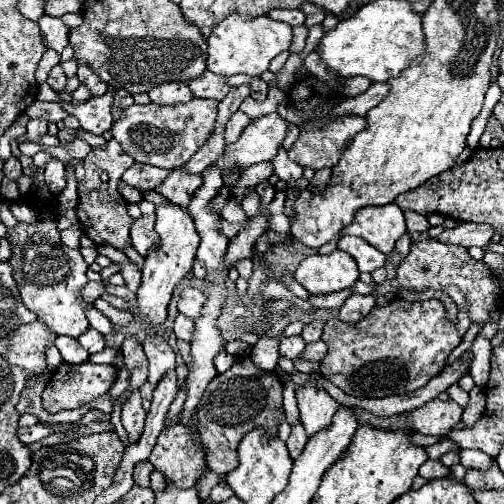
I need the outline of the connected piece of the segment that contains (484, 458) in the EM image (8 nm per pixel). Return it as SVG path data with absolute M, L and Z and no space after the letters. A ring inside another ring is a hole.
M461 450L459 456L461 456L461 464L463 464L465 468L487 470L487 468L493 466L493 458L487 456L485 452L479 452L479 450Z

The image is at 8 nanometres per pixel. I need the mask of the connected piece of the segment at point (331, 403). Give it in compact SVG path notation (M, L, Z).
M317 374L311 376L311 380L297 390L297 404L301 414L301 424L307 432L307 436L315 436L319 430L331 426L331 418L339 410L339 404L323 390L315 386Z

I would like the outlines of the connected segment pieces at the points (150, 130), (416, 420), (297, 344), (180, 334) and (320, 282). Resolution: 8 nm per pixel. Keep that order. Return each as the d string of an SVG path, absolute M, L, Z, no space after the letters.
M193 98L189 104L177 106L157 106L153 102L123 110L123 116L113 122L113 138L121 148L141 164L151 164L159 168L179 168L183 166L211 136L213 124L217 118L217 102L205 98Z
M431 400L421 408L415 408L407 414L409 430L429 434L429 436L447 436L453 426L461 420L463 410L453 400Z
M289 336L289 338L281 338L281 344L279 344L279 352L281 352L281 356L291 358L291 360L301 358L303 348L305 348L305 342L303 342L303 338L301 338L301 336Z
M181 312L177 314L175 318L175 326L173 326L173 332L179 340L191 340L191 334L193 334L193 320L191 318L185 318Z
M335 250L327 256L307 256L295 270L295 280L309 294L333 294L345 288L353 288L359 280L355 260L343 250Z

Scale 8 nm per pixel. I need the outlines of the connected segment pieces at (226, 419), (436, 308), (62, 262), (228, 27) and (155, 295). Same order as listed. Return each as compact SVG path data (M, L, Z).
M241 354L227 372L211 380L195 412L195 424L201 430L203 448L209 452L207 454L209 470L217 474L227 474L235 470L237 458L239 458L237 446L247 432L255 428L263 428L269 438L277 436L277 430L281 424L279 416L283 408L281 392L283 392L281 378L259 370L253 364L251 354Z
M397 298L383 308L375 306L365 320L355 324L331 318L323 328L321 340L329 346L327 356L321 360L321 376L331 380L345 394L357 398L385 398L423 388L443 370L447 356L459 346L461 336L455 324L449 324L445 318L441 300L409 302Z
M41 208L39 220L35 224L17 224L13 230L9 230L9 242L13 248L9 264L13 268L13 278L21 292L23 304L57 334L79 338L89 330L85 310L93 306L81 296L81 290L87 284L87 264L79 250L67 248L59 240L55 216L47 212L47 208Z
M241 14L227 16L207 38L209 44L209 56L207 56L207 68L213 74L231 76L231 74L249 74L249 76L261 76L269 70L269 62L289 50L293 40L293 28L283 22L275 22L269 16L257 16L247 18Z
M165 202L161 206L157 206L155 216L157 216L155 230L157 230L157 234L161 238L161 244L159 244L157 250L153 250L145 258L141 286L135 292L137 294L139 322L141 322L141 328L145 332L157 332L157 328L165 322L165 318L167 318L167 304L171 300L171 292L173 292L175 284L191 270L193 260L195 260L195 252L197 252L197 246L199 246L199 240L201 240L197 230L195 230L193 218L181 206Z

